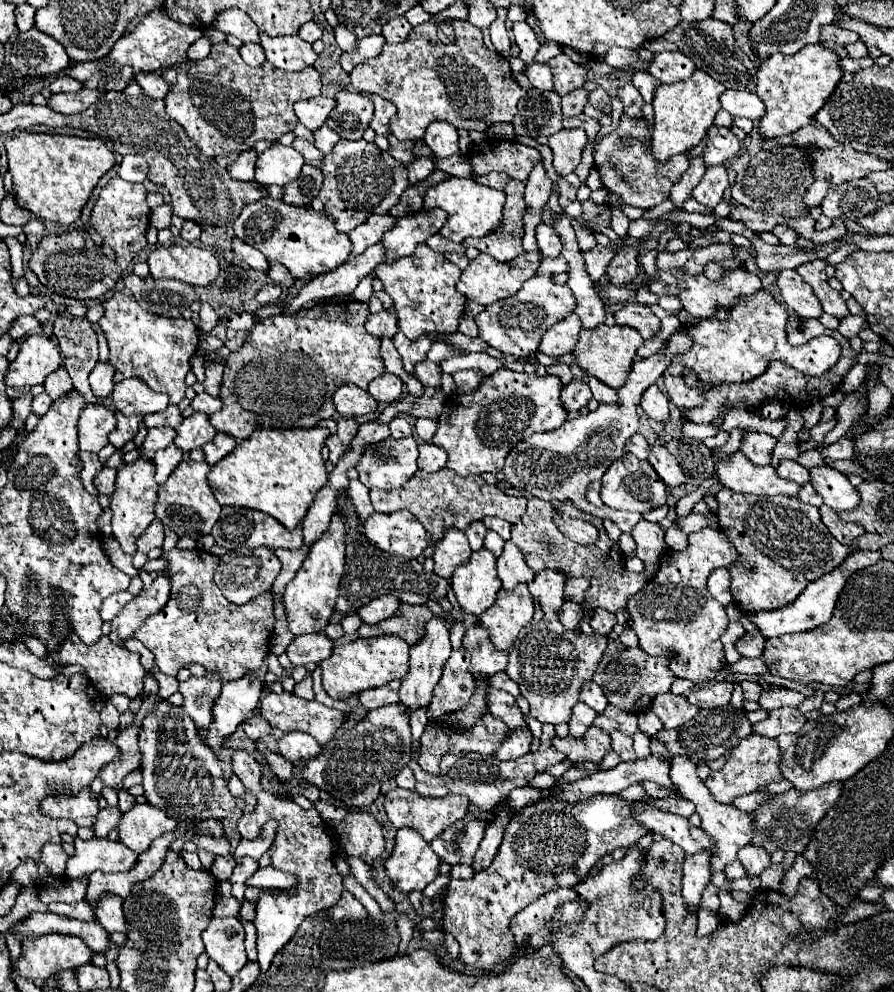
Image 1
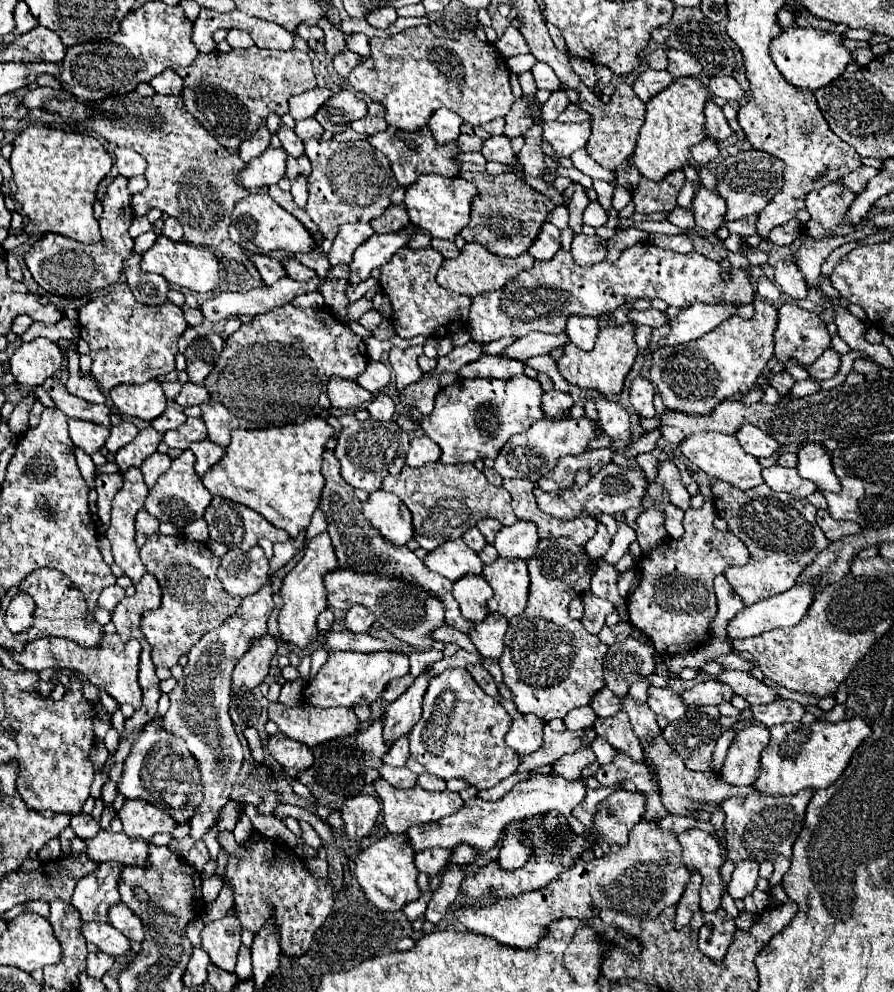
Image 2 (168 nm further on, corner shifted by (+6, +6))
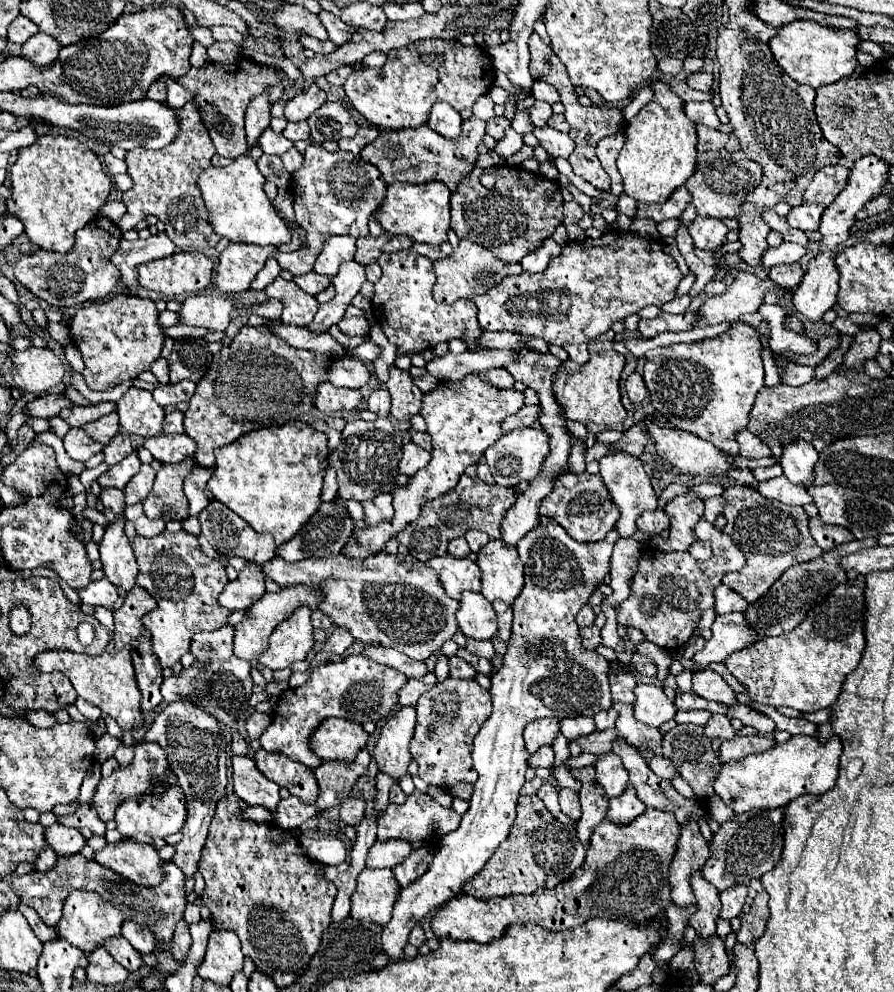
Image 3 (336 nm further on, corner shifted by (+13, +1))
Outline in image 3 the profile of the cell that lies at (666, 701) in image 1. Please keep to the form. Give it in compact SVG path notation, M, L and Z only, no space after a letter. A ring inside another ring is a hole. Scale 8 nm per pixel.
M639 683L635 687L635 697L635 719L645 725L659 727L677 713L673 701L663 693L663 687Z

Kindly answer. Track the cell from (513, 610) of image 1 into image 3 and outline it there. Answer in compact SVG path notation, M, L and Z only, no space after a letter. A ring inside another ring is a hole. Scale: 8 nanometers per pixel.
M491 539L479 551L477 565L483 573L481 593L489 599L501 599L509 605L523 589L523 563L515 547L503 545L501 539Z

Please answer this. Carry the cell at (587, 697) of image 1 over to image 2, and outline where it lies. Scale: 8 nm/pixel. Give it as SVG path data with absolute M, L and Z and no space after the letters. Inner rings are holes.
M600 688L592 702L590 702L590 708L598 714L598 716L612 716L620 710L620 700L608 690L608 688Z

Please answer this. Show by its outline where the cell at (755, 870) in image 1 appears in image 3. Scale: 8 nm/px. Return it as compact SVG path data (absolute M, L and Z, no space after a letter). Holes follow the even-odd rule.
M735 887L735 889L727 889L727 893L721 893L719 895L721 903L723 903L723 909L719 913L721 919L733 919L733 917L739 917L741 915L741 909L745 905L745 899L747 899L747 887Z

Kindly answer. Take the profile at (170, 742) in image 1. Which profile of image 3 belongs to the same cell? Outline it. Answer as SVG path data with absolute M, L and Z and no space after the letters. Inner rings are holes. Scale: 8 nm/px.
M141 743L135 747L135 761L127 767L119 767L117 771L113 771L113 775L105 777L99 781L97 789L95 789L95 795L93 795L93 807L97 809L97 815L103 823L111 821L113 815L115 815L115 809L121 801L129 799L129 797L141 797L149 787L151 789L159 789L159 785L153 785L149 783L149 777L151 775L157 775L161 783L165 783L165 777L167 777L167 771L169 771L169 763L167 763L167 755L163 755L163 749L159 749L159 745L155 743Z

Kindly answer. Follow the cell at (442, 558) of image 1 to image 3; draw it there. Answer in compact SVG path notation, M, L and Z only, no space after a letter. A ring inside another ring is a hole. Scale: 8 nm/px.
M443 555L433 557L431 561L427 561L427 565L431 565L439 573L443 589L447 591L449 597L457 601L461 599L463 591L475 591L475 593L481 591L479 569L471 559L457 559L451 555Z

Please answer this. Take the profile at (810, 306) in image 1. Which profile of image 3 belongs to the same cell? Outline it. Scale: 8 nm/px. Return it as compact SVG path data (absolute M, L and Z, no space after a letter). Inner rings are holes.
M799 263L775 265L769 269L769 279L785 289L795 289L795 287L799 287L799 283L803 279L803 269Z

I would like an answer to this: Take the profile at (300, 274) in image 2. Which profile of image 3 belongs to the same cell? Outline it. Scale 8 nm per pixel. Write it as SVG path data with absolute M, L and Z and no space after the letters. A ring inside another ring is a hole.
M305 273L303 277L295 277L295 283L309 295L317 295L321 291L325 291L331 285L331 277L325 275L317 275L317 273Z

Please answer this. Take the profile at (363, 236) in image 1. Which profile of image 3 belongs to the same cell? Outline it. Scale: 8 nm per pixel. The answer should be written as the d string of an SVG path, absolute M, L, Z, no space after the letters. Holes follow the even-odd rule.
M341 235L327 237L323 251L319 253L319 257L315 261L313 271L319 275L335 277L341 263L351 261L355 257L355 241L357 241L355 237L341 237Z

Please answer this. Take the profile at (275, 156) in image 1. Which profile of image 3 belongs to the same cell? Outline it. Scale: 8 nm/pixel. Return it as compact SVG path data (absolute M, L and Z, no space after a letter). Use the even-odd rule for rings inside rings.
M249 155L233 159L233 163L227 167L211 165L209 169L205 169L197 179L197 187L209 213L207 223L213 227L213 231L221 237L227 237L229 241L239 243L253 243L253 245L287 243L291 239L291 231L275 213L271 201L263 191L263 185L265 177L261 175L257 163Z

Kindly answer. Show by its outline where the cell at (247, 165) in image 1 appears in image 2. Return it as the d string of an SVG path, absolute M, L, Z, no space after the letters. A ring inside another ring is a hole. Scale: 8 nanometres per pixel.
M262 124L262 128L254 134L254 136L250 136L248 140L244 140L242 144L240 144L240 148L238 148L238 158L242 160L242 162L250 162L252 158L256 158L256 156L260 156L264 150L266 150L266 146L270 146L270 132L268 132L268 128L266 128L266 124Z

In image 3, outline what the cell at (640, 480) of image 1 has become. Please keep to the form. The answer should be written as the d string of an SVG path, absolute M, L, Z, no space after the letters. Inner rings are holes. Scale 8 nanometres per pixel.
M563 473L555 481L555 489L541 501L541 515L555 519L575 541L579 543L595 543L605 539L605 535L615 527L619 519L619 509L611 503L611 495L607 493L603 479L591 473Z

